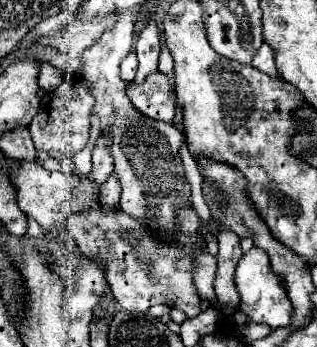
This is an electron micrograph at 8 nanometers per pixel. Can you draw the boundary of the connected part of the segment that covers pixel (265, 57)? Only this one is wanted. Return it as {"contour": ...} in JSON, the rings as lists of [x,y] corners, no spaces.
{"contour":[[[267,43],[261,45],[261,49],[257,51],[257,55],[255,55],[255,59],[253,59],[251,65],[257,67],[259,71],[265,71],[265,73],[271,75],[271,77],[279,77],[279,79],[281,79],[277,67],[275,67],[275,51],[273,51],[273,47],[267,45]]]}

